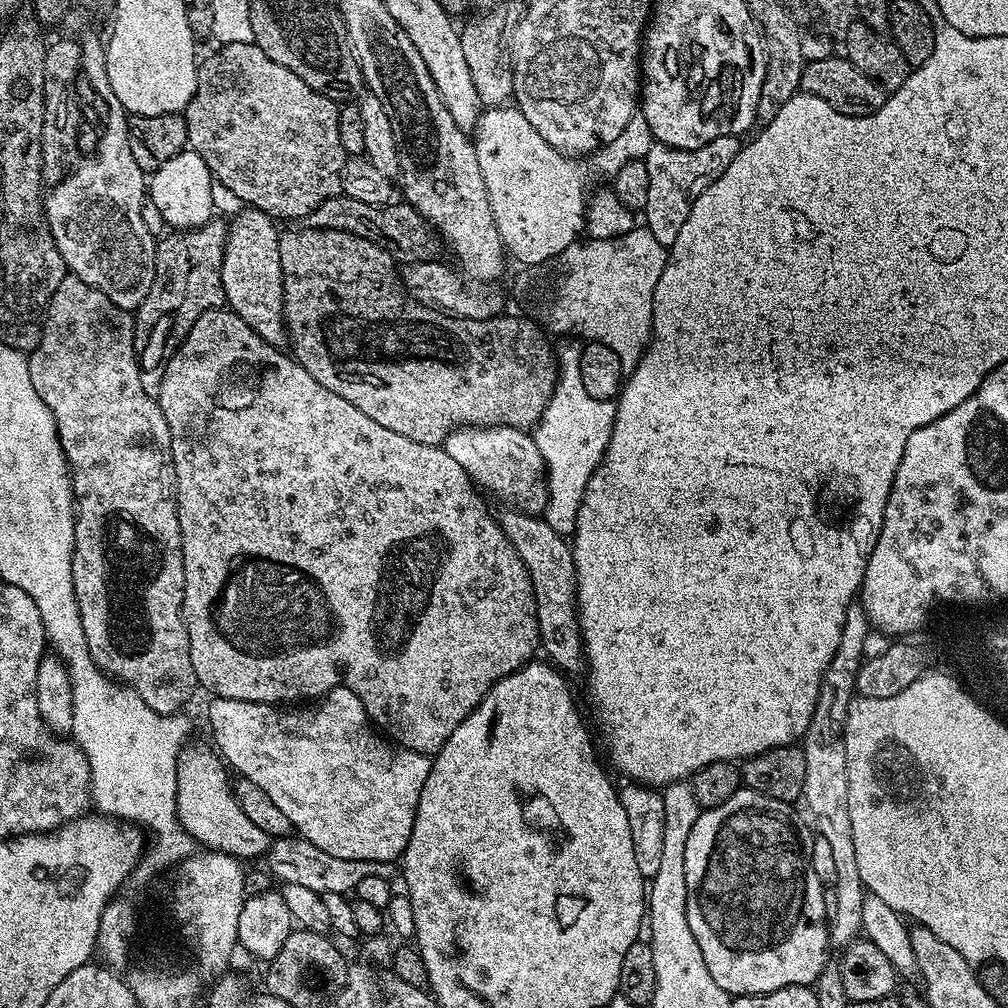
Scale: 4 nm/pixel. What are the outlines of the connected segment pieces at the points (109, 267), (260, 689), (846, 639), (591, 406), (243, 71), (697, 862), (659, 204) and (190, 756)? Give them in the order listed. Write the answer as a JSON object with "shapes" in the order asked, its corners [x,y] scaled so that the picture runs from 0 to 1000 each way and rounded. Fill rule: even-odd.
{"shapes":[[[[107,73],[103,74],[103,91],[100,91],[97,95],[103,98],[105,100],[105,103],[107,103],[108,111],[103,118],[103,124],[106,125],[106,128],[103,127],[102,131],[99,134],[99,142],[96,145],[96,149],[92,155],[84,156],[83,158],[80,158],[79,160],[62,177],[59,178],[55,183],[57,183],[48,192],[45,193],[44,199],[43,199],[43,207],[44,207],[44,216],[45,219],[48,218],[48,224],[50,228],[48,228],[49,233],[51,234],[51,237],[56,239],[56,246],[60,251],[62,252],[62,256],[63,257],[63,263],[67,265],[68,271],[72,274],[76,274],[77,276],[81,276],[81,280],[85,280],[89,284],[93,284],[97,288],[101,288],[101,292],[105,292],[105,296],[109,296],[109,300],[113,300],[116,304],[119,306],[125,306],[128,308],[134,308],[138,306],[139,302],[143,297],[145,296],[145,292],[149,292],[149,284],[153,280],[153,272],[155,271],[155,240],[156,235],[151,231],[149,228],[145,228],[145,220],[141,216],[141,200],[145,197],[145,172],[141,170],[140,166],[137,165],[137,161],[133,158],[133,153],[130,152],[130,146],[129,146],[129,135],[128,135],[128,127],[127,127],[127,121],[128,121],[128,114],[124,108],[124,106],[121,104],[119,99],[115,97],[113,93],[113,89],[111,89],[111,85],[109,83],[109,78],[107,77]]],[[[225,305],[204,308],[196,315],[196,319],[188,323],[183,336],[179,338],[175,348],[163,362],[157,396],[161,411],[165,415],[165,423],[169,423],[169,446],[173,454],[173,470],[175,471],[175,505],[177,506],[177,522],[181,530],[181,562],[183,563],[181,609],[185,629],[188,633],[188,657],[192,657],[192,669],[199,684],[207,683],[211,687],[209,689],[214,692],[286,700],[291,696],[306,696],[311,692],[320,692],[324,690],[328,683],[340,681],[351,685],[351,688],[355,688],[365,713],[382,731],[388,732],[396,741],[406,742],[428,752],[438,744],[446,728],[454,724],[456,717],[480,695],[484,686],[493,677],[508,667],[513,667],[531,652],[528,650],[531,649],[532,643],[534,647],[537,638],[536,622],[532,612],[532,590],[528,584],[526,569],[518,554],[514,554],[510,542],[497,526],[493,513],[484,509],[479,494],[472,489],[474,484],[468,473],[462,466],[458,466],[458,462],[454,462],[454,458],[450,458],[450,454],[446,454],[446,450],[440,448],[439,443],[411,438],[407,435],[399,435],[399,431],[391,431],[391,427],[383,427],[383,423],[375,423],[375,419],[371,419],[371,415],[363,415],[363,411],[359,411],[355,403],[347,403],[343,395],[335,395],[331,387],[323,387],[323,383],[319,383],[319,379],[312,376],[285,348],[268,343],[263,337],[256,335],[256,331],[252,331],[252,327],[248,327],[248,323],[244,323],[244,319],[240,319],[240,315],[236,315],[236,312]]],[[[856,602],[842,603],[839,617],[835,621],[835,633],[831,637],[831,645],[827,645],[827,653],[823,653],[817,672],[813,674],[808,708],[804,712],[804,720],[798,725],[796,731],[800,752],[800,780],[796,794],[797,797],[802,797],[805,811],[809,813],[811,810],[815,810],[819,817],[823,817],[829,808],[835,808],[835,804],[841,799],[837,717],[849,687],[848,671],[859,654],[857,642],[861,639],[861,627],[863,628],[863,620]]],[[[549,397],[542,403],[530,426],[530,436],[544,469],[544,497],[538,515],[554,531],[566,533],[571,527],[571,508],[585,474],[599,455],[611,414],[611,402],[605,397]]],[[[232,42],[231,44],[215,47],[213,50],[215,52],[211,56],[206,56],[203,60],[201,57],[197,61],[195,66],[195,87],[192,89],[191,96],[188,97],[187,104],[181,110],[185,121],[187,147],[191,151],[195,151],[200,159],[204,161],[204,165],[210,172],[213,182],[217,186],[219,183],[224,189],[231,190],[242,201],[242,204],[255,206],[257,210],[263,210],[264,213],[271,216],[283,214],[286,218],[292,217],[293,214],[305,216],[319,200],[323,200],[329,194],[338,193],[343,152],[339,145],[339,137],[335,133],[337,107],[334,100],[323,97],[319,93],[315,93],[315,89],[304,85],[304,81],[300,81],[300,77],[296,77],[296,73],[292,73],[292,69],[288,69],[284,65],[276,65],[276,62],[272,62],[272,58],[264,58],[264,54],[253,42],[248,44]]],[[[735,781],[716,800],[699,802],[694,807],[692,815],[688,815],[688,823],[685,823],[685,831],[681,831],[681,911],[685,915],[685,923],[688,923],[688,931],[692,931],[692,942],[696,942],[696,950],[700,950],[700,962],[723,989],[751,988],[768,982],[776,982],[785,976],[809,977],[818,962],[817,943],[823,940],[823,901],[817,897],[818,878],[814,877],[812,867],[808,867],[806,849],[802,845],[802,833],[794,822],[794,813],[785,797],[781,794],[760,792],[756,788]]],[[[729,135],[708,137],[708,141],[700,141],[695,147],[666,147],[661,143],[648,142],[643,150],[641,162],[645,173],[645,192],[641,204],[637,207],[637,218],[643,229],[653,236],[653,240],[665,244],[669,236],[673,236],[673,228],[677,228],[677,220],[681,220],[681,212],[685,212],[685,204],[724,165],[724,161],[735,149],[736,143]]],[[[184,745],[179,751],[175,766],[175,812],[179,814],[179,820],[185,826],[188,825],[192,832],[203,842],[211,845],[222,845],[225,849],[233,849],[239,855],[246,854],[247,849],[261,850],[268,838],[268,831],[236,800],[232,789],[232,778],[228,773],[227,763],[221,753],[213,745],[187,746]]]]}

